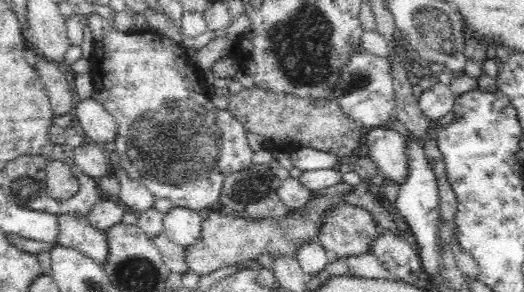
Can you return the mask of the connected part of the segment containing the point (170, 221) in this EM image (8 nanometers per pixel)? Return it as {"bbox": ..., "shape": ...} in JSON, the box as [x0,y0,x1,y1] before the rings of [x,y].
{"bbox":[163,208,204,250],"shape":[[[171,208],[164,215],[163,233],[187,250],[200,241],[204,214],[186,208]]]}

